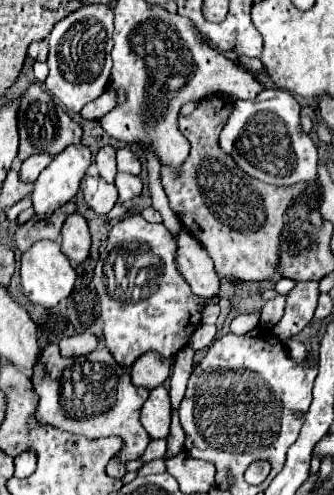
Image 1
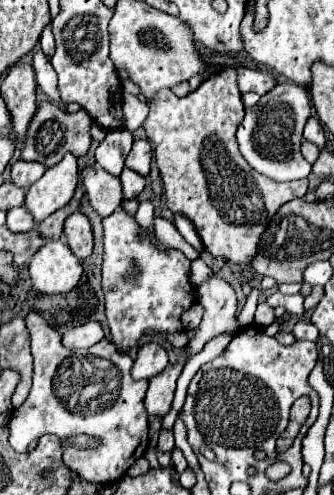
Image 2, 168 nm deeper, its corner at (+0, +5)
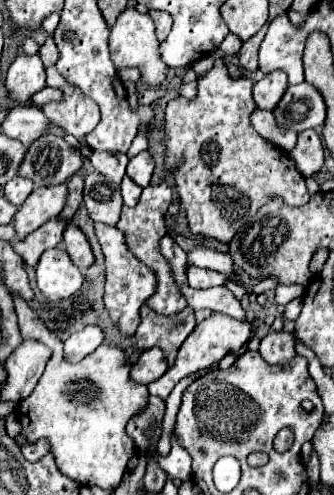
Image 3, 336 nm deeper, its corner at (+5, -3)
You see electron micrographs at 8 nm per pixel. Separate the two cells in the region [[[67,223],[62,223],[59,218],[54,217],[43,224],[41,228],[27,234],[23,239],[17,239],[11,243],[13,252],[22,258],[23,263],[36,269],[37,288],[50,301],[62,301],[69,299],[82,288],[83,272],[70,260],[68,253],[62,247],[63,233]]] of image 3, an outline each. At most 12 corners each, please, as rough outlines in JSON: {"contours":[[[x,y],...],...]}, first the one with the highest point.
{"contours":[[[57,217],[13,241],[13,252],[36,267],[44,251],[62,246]],[[62,246],[44,251],[37,288],[50,301],[82,288],[83,272]]]}

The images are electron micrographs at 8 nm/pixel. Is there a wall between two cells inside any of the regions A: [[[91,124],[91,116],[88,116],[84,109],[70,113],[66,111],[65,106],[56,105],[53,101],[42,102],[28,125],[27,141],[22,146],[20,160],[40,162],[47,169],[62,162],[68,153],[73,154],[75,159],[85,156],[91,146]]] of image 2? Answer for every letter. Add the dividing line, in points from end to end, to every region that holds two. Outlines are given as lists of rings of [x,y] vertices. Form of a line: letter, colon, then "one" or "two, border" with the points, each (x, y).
A: one

